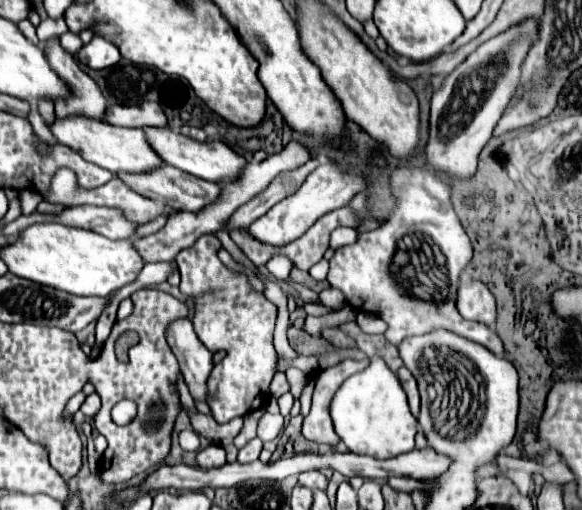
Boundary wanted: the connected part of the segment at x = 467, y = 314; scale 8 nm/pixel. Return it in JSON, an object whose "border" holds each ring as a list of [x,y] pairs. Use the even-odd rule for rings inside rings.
{"border":[[[480,280],[460,282],[456,308],[466,320],[476,320],[486,326],[496,324],[496,302],[492,292]]]}

